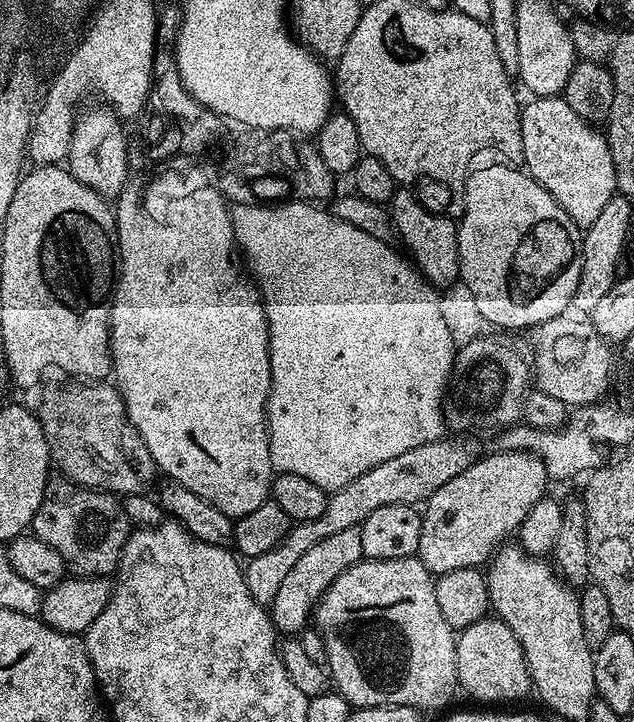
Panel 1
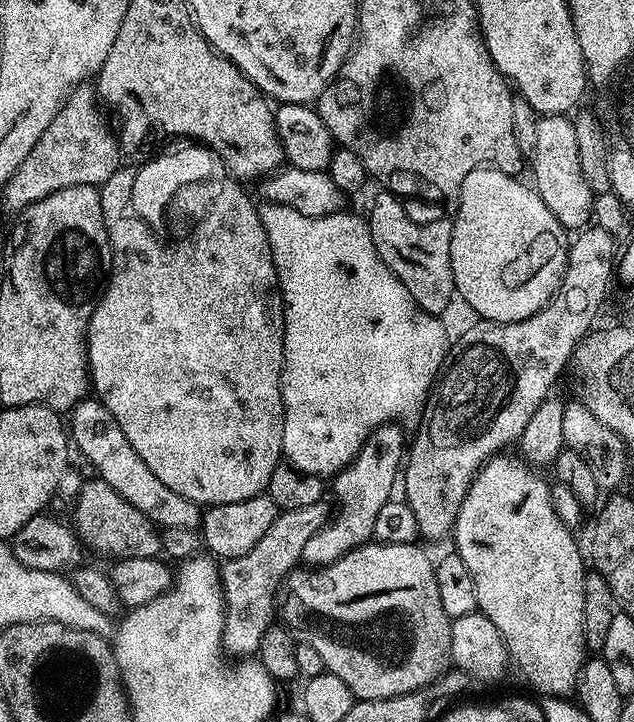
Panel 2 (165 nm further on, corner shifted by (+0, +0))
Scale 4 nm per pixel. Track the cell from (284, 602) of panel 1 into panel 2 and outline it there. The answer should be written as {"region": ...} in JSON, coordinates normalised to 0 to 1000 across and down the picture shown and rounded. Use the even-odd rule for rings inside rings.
{"region":[[[620,584],[617,587],[604,587],[599,593],[591,593],[585,601],[580,602],[580,609],[571,618],[571,623],[565,627],[554,640],[547,643],[547,645],[539,650],[536,654],[530,655],[527,663],[521,670],[521,681],[530,686],[530,704],[527,698],[527,708],[522,711],[519,719],[516,719],[505,730],[502,737],[489,744],[489,751],[483,751],[483,756],[479,758],[479,769],[476,771],[478,780],[486,784],[509,784],[513,781],[525,781],[533,773],[539,773],[547,765],[552,762],[558,762],[560,759],[569,759],[574,753],[582,752],[590,744],[590,723],[596,719],[598,709],[603,708],[603,701],[609,701],[609,695],[612,693],[620,691],[621,681],[618,681],[618,675],[626,675],[628,661],[634,654],[634,644],[640,636],[640,604],[637,609],[637,598],[629,593],[631,587]]]}

